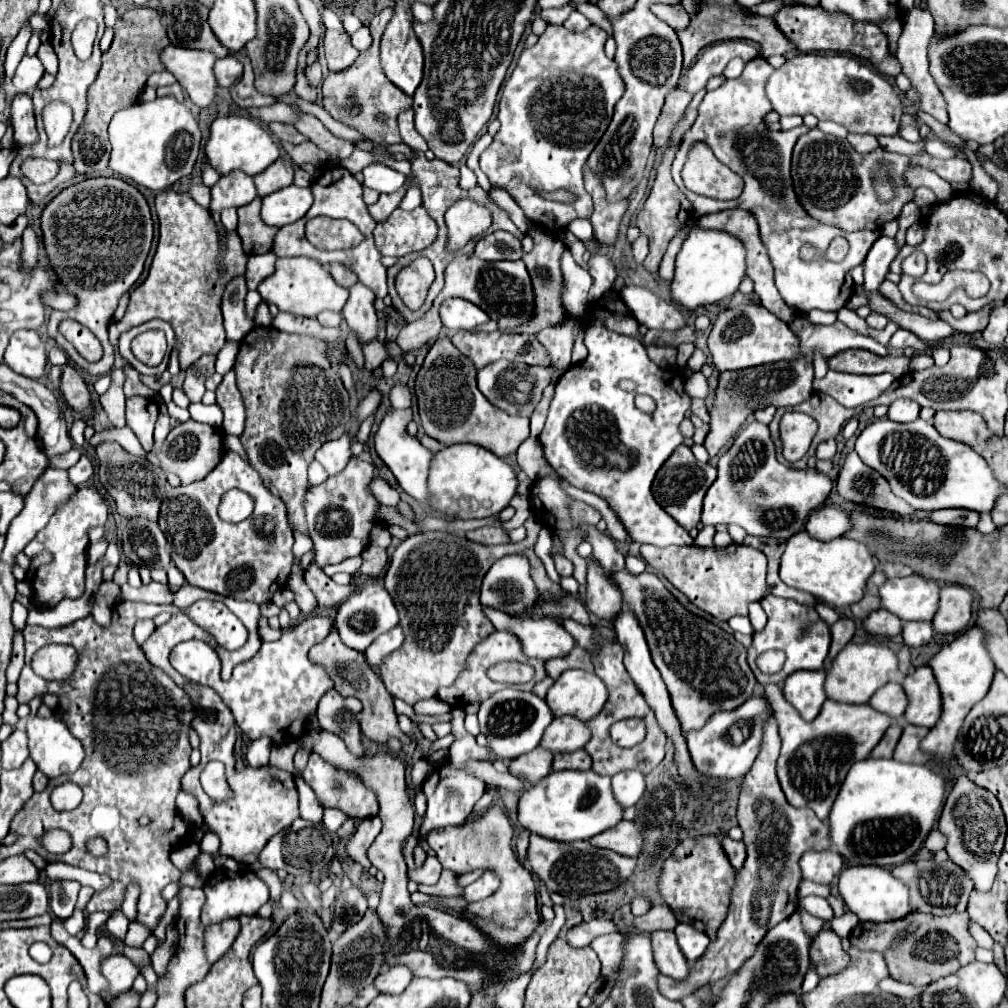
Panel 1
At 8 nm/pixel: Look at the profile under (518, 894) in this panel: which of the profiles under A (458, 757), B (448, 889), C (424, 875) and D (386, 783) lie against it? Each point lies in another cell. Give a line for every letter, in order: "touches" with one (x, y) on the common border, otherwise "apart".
A: touches (457, 825)
B: touches (451, 871)
C: touches (439, 861)
D: touches (493, 939)

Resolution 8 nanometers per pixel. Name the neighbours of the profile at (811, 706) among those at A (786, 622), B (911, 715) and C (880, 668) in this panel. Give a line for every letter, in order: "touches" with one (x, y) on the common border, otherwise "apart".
A: touches (801, 670)
B: apart
C: touches (825, 683)

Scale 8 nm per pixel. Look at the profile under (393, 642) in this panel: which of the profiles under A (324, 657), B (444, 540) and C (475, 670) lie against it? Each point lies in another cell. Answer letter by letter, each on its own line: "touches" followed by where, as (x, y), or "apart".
A: touches (368, 662)
B: touches (395, 649)
C: apart

